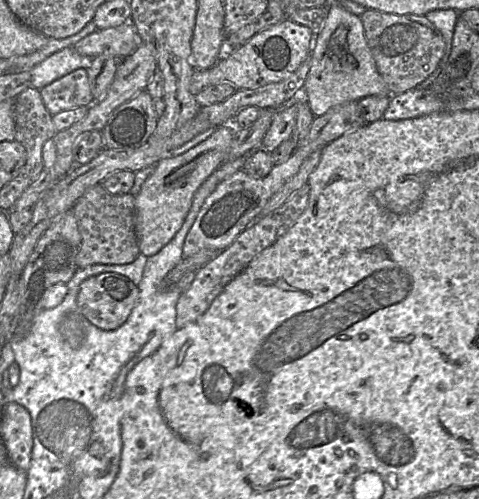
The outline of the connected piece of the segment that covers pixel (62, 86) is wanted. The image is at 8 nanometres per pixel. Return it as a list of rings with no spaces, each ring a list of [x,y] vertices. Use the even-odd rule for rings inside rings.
[[[78,68],[66,74],[39,91],[51,115],[80,106],[89,107],[95,102],[87,69],[84,68]]]

